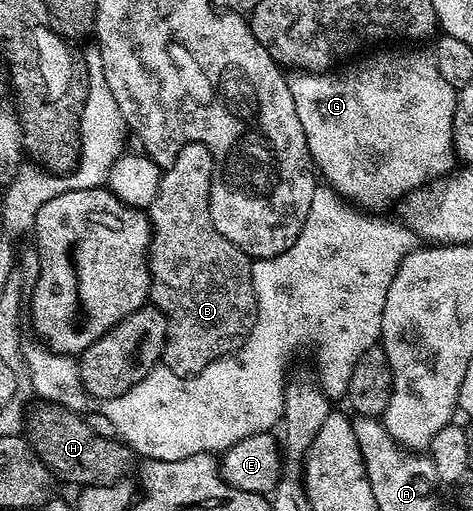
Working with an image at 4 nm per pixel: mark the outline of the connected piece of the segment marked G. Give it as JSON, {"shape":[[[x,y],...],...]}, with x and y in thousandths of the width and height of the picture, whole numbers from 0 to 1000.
{"shape":[[[856,98],[850,102],[850,106],[789,106],[782,110],[780,121],[755,121],[748,125],[748,129],[736,129],[738,127],[732,127],[727,133],[706,135],[702,141],[628,141],[609,155],[611,170],[615,172],[615,196],[624,196],[624,221],[632,225],[632,243],[641,243],[641,266],[649,270],[649,290],[653,292],[653,301],[662,309],[664,327],[668,327],[668,331],[674,335],[677,346],[685,350],[685,354],[693,358],[702,370],[710,372],[723,387],[736,391],[740,397],[753,399],[763,407],[789,407],[780,403],[814,403],[820,399],[820,395],[835,393],[837,387],[844,387],[841,391],[854,389],[858,384],[871,382],[865,378],[869,378],[879,364],[890,364],[896,360],[896,356],[903,356],[903,360],[913,358],[918,352],[947,342],[951,335],[960,331],[958,317],[962,319],[962,299],[958,292],[956,270],[956,227],[962,223],[966,176],[953,164],[945,164],[945,157],[937,157],[937,149],[928,149],[928,133],[915,121],[913,112],[909,112],[901,100],[896,106],[896,102],[890,98]]]}

